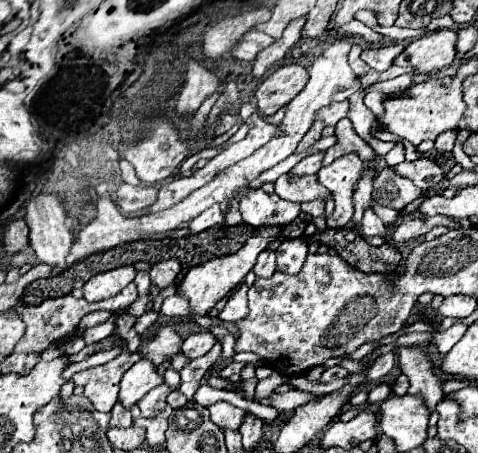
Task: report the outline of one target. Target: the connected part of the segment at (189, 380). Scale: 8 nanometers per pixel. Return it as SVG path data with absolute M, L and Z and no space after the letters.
M215 344L213 348L211 348L211 352L207 352L205 356L201 356L201 358L197 358L197 360L189 360L187 364L185 364L185 368L179 372L179 376L181 376L181 392L189 398L189 400L193 400L193 394L197 392L195 390L195 386L199 388L199 380L205 376L205 372L215 364L215 360L221 356L221 346L219 344Z

